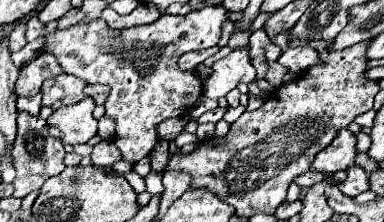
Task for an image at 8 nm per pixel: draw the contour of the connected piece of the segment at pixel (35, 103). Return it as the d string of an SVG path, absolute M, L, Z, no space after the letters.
M36 94L34 98L18 98L18 112L28 112L28 114L38 114L42 104L40 104L42 96Z

